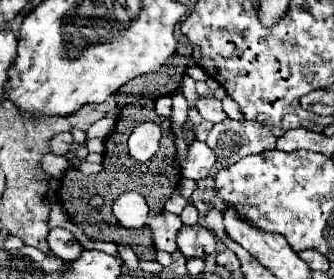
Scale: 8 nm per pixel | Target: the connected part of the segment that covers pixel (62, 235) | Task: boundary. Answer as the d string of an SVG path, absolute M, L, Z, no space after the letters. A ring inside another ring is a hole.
M52 228L52 230L48 232L48 238L46 238L46 240L48 240L48 246L50 246L52 254L58 256L58 258L62 258L62 260L66 260L66 262L70 262L72 258L80 256L80 252L84 250L84 248L74 240L72 232L68 232L68 230L64 230L64 228Z

